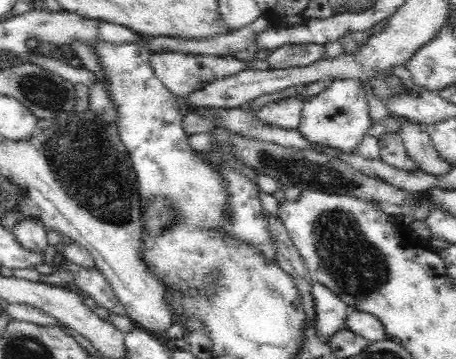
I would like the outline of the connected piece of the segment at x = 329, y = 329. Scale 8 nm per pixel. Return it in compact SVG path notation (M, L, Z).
M317 281L313 284L312 294L315 303L315 310L318 313L318 317L316 320L317 323L315 323L315 325L316 327L318 327L320 335L323 335L323 337L328 339L329 343L329 337L331 337L331 335L333 335L335 331L341 331L343 329L346 329L347 325L345 324L345 321L348 319L348 315L350 312L349 307L345 303L343 303L343 301L339 297L337 297L337 294L333 294L333 292L331 292L327 287L325 287L325 285Z

